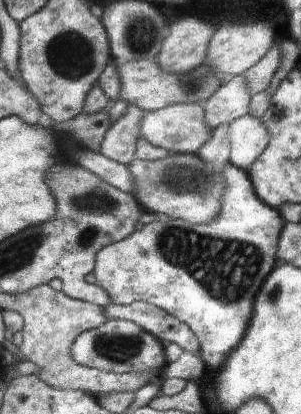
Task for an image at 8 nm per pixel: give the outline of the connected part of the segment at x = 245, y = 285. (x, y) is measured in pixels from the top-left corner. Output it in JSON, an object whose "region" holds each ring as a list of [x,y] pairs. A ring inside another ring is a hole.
{"region":[[[228,163],[222,173],[227,189],[221,197],[221,213],[215,221],[195,225],[180,218],[172,218],[165,223],[153,221],[143,225],[142,229],[125,240],[102,248],[92,272],[97,278],[96,285],[107,291],[112,303],[146,302],[159,306],[189,326],[196,335],[200,356],[210,372],[219,370],[227,355],[245,336],[249,321],[252,321],[253,301],[275,265],[277,241],[285,225],[281,215],[257,197],[247,170],[243,171],[241,167]]]}

